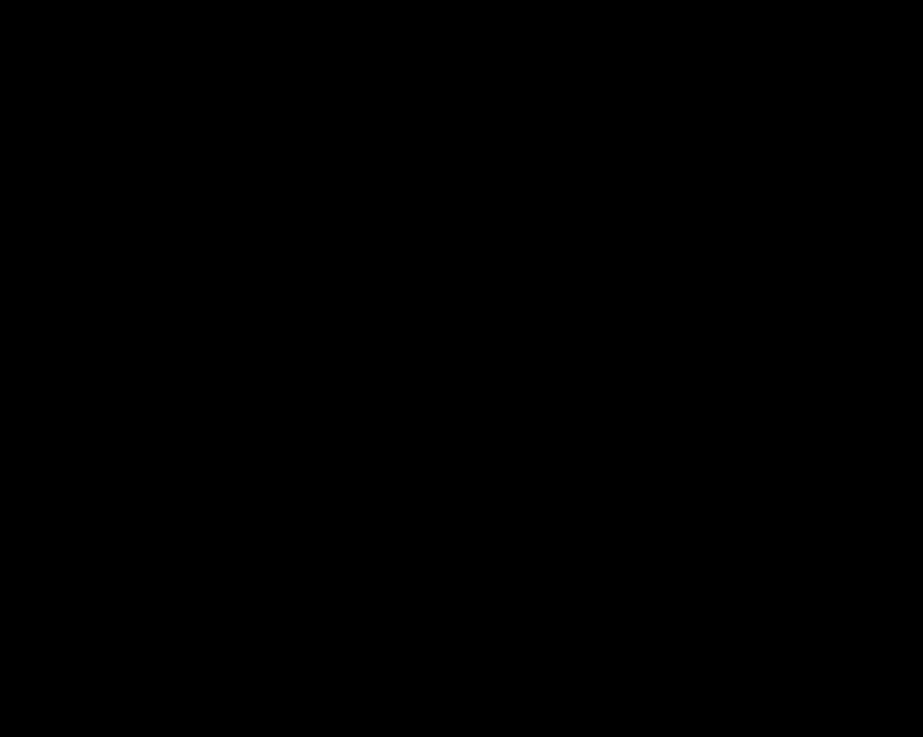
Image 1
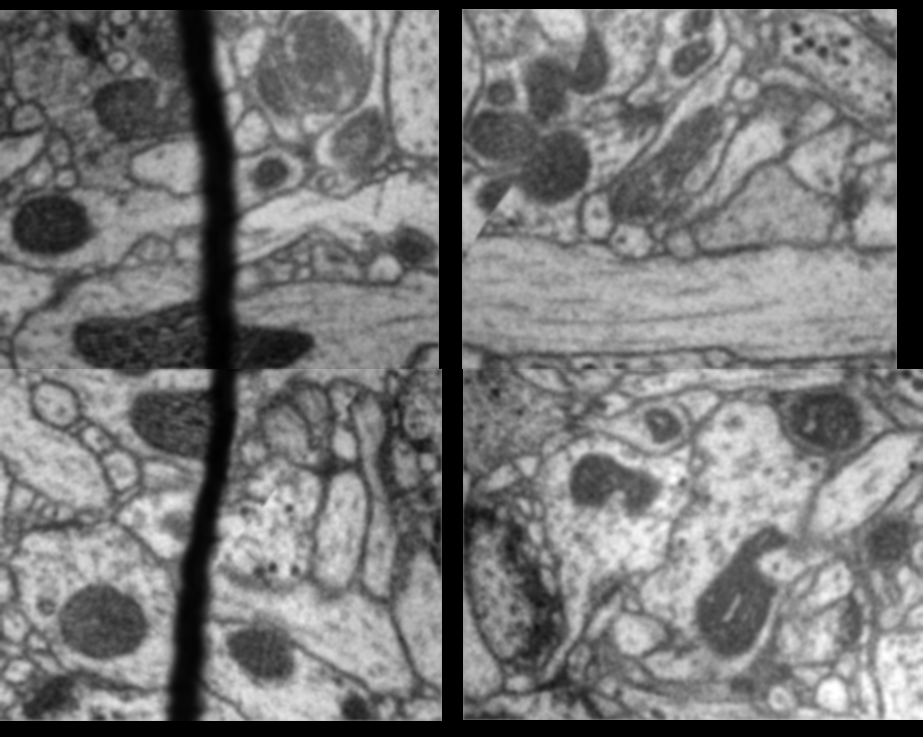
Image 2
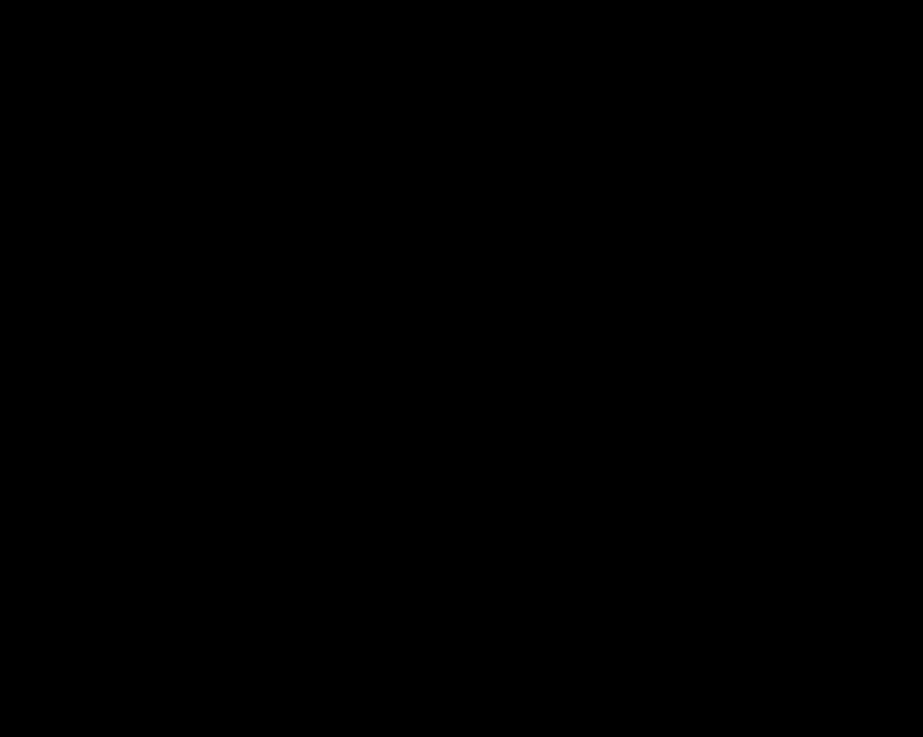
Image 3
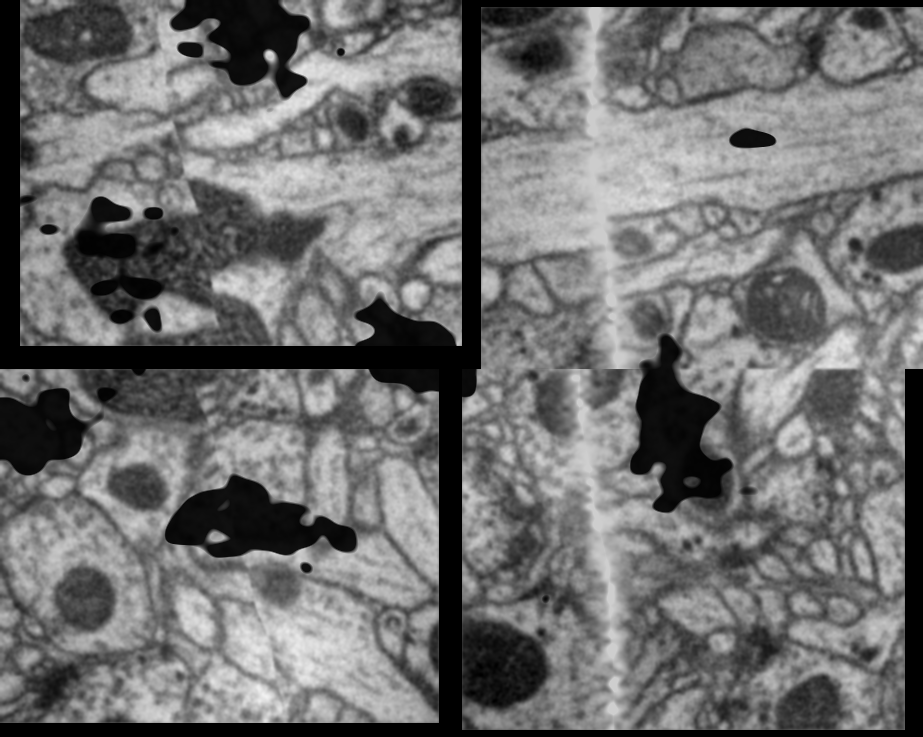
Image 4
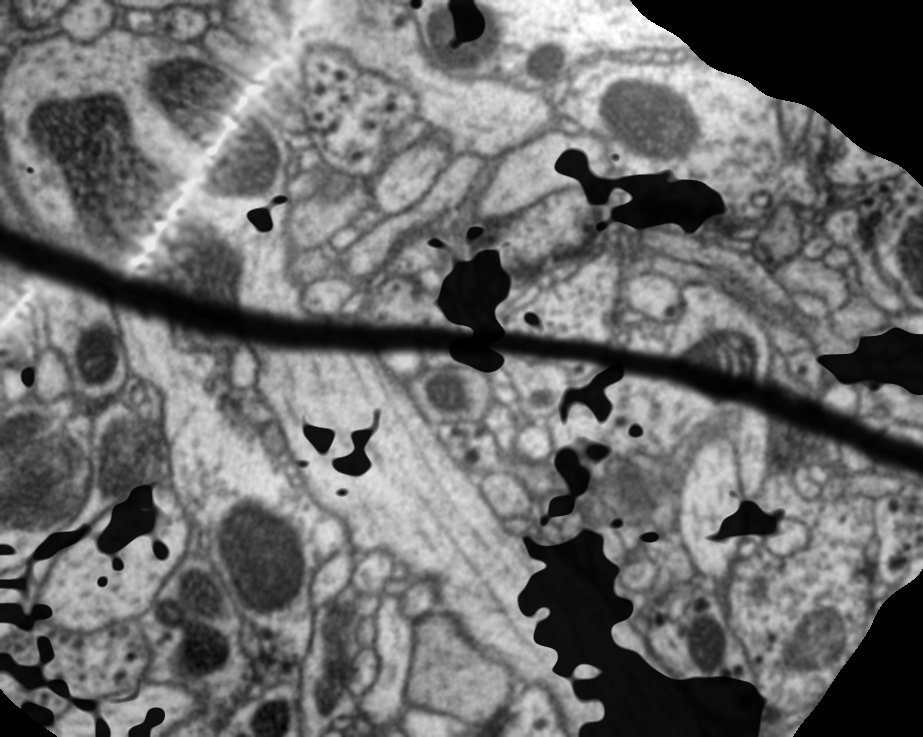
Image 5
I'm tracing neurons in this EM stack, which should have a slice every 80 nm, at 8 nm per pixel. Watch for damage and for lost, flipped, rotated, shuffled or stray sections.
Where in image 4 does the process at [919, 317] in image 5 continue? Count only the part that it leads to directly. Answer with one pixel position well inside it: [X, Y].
[869, 642]

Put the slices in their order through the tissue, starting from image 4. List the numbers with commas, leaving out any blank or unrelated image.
4, 2, 5

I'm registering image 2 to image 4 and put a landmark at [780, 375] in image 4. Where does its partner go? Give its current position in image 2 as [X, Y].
[844, 504]

